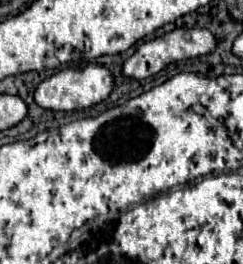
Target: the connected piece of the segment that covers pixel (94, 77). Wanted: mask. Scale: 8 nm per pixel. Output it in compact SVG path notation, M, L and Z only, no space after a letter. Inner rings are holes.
M86 64L86 66L78 66L78 68L66 68L60 70L56 74L52 74L50 78L44 78L36 90L34 90L34 102L46 110L80 110L80 108L88 108L92 104L98 104L102 100L108 98L108 94L112 92L112 74L110 70L106 70L100 64Z

